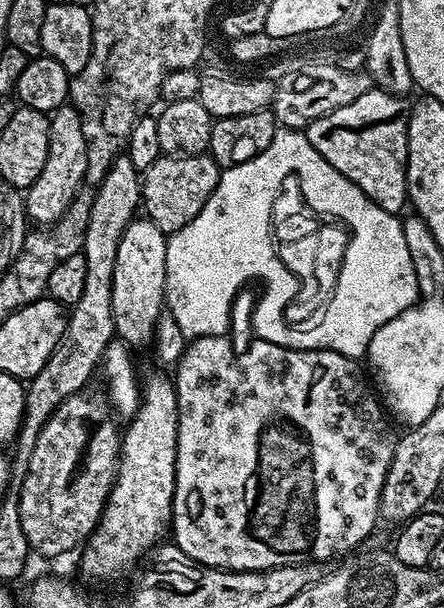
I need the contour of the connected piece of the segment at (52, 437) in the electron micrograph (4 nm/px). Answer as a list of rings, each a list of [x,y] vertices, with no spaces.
[[[87,395],[70,396],[61,402],[61,406],[57,406],[41,430],[37,446],[33,446],[33,454],[29,458],[29,474],[25,474],[25,482],[21,486],[21,530],[25,530],[28,549],[35,551],[36,548],[43,556],[59,556],[70,548],[78,549],[86,541],[99,524],[107,496],[111,493],[111,484],[115,481],[117,464],[113,457],[117,452],[117,444],[111,439],[115,436],[116,421],[108,401],[102,395]]]

